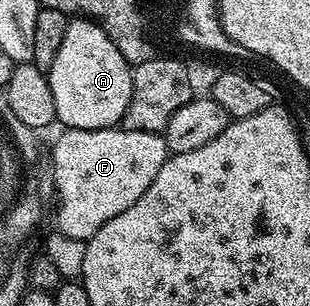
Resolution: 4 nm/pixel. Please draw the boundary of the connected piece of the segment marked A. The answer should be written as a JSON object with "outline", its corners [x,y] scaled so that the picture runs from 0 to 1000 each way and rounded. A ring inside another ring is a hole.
{"outline":[[[245,52],[223,69],[213,118],[200,131],[200,157],[187,157],[187,183],[174,183],[174,209],[148,232],[161,301],[174,314],[181,399],[206,418],[239,425],[345,425],[390,395],[419,340],[426,297],[426,216],[400,193],[394,170],[355,131],[323,75],[268,52]]]}

